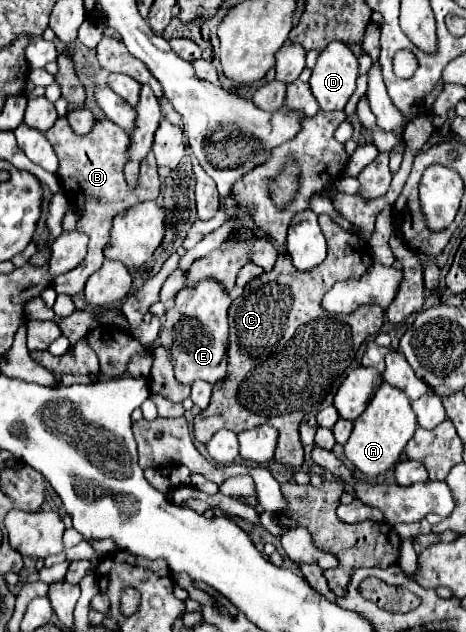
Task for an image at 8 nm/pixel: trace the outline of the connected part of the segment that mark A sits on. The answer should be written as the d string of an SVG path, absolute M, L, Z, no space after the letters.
M384 382L374 394L374 398L370 400L364 414L360 414L354 420L352 436L344 446L346 458L366 476L384 474L400 460L400 454L406 442L414 436L414 430L416 430L416 416L410 408L408 396L402 390Z

